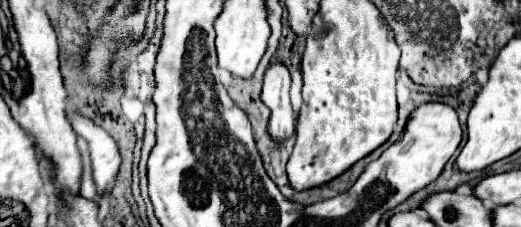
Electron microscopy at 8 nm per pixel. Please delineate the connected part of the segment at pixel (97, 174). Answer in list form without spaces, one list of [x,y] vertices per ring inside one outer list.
[[[70,115],[70,121],[74,125],[74,131],[84,137],[90,145],[90,157],[92,157],[92,169],[94,169],[94,181],[98,185],[98,195],[108,191],[110,183],[116,179],[118,167],[120,167],[120,153],[114,143],[114,139],[98,125],[94,125],[90,119],[80,115]]]

